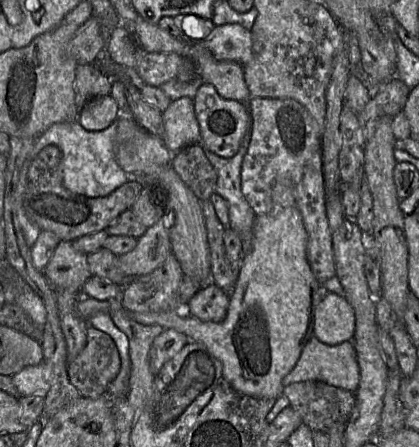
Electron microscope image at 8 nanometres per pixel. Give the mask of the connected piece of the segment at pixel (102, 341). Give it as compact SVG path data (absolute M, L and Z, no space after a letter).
M88 324L87 341L83 350L67 364L70 382L80 396L103 396L121 368L119 351L105 332Z

